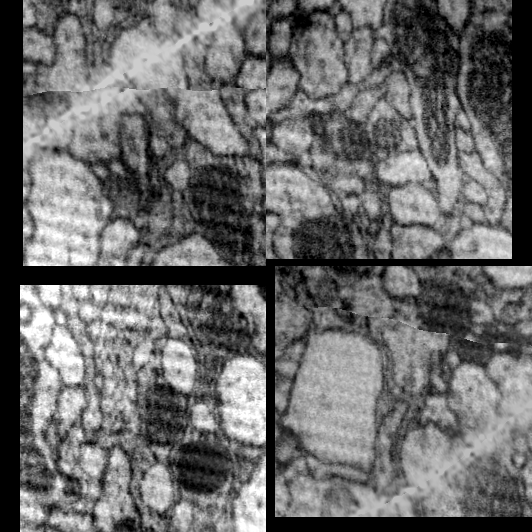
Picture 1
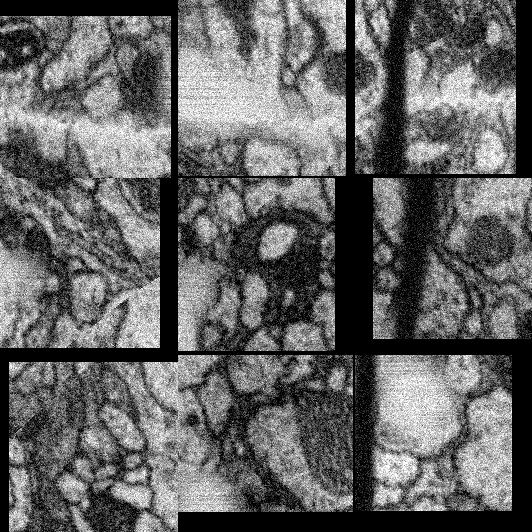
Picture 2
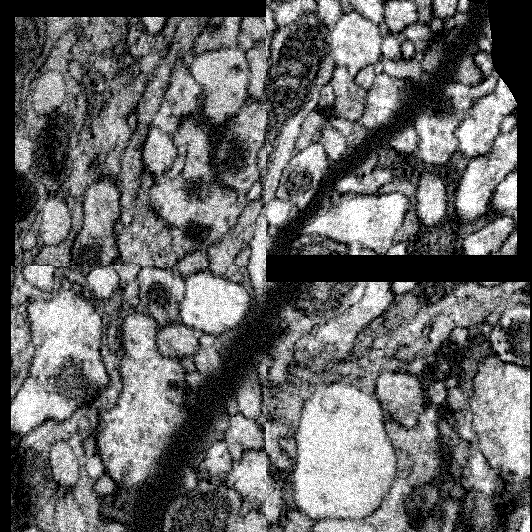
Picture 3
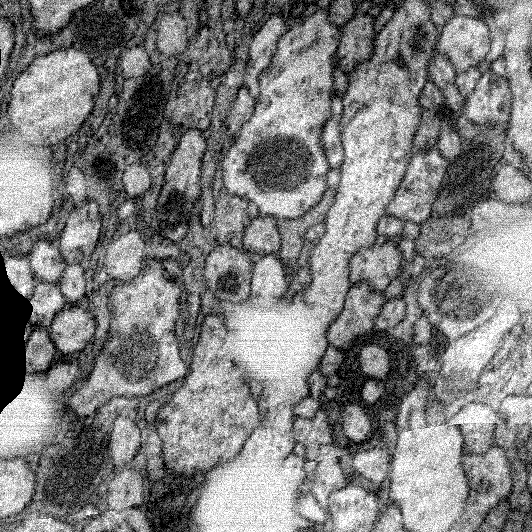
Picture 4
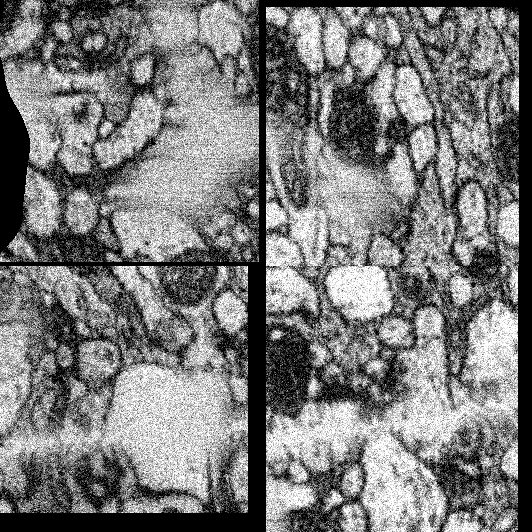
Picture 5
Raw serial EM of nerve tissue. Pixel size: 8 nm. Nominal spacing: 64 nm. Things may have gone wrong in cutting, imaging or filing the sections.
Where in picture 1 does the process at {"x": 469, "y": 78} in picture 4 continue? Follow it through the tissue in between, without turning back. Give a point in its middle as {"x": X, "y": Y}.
{"x": 344, "y": 25}

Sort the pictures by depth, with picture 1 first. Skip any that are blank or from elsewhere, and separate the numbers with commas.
1, 5, 3, 2, 4

